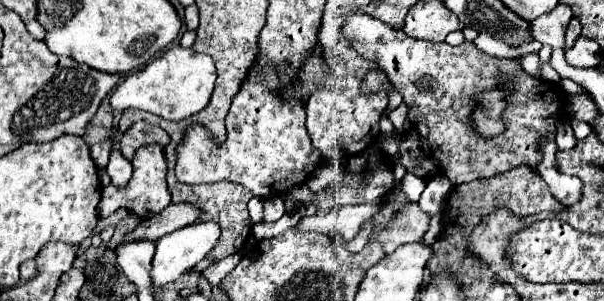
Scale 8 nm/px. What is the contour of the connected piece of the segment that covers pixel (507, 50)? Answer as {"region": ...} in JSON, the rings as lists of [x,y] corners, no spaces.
{"region":[[[480,33],[480,35],[474,39],[474,45],[476,45],[480,51],[484,51],[484,53],[488,53],[490,56],[504,59],[519,58],[528,53],[538,52],[542,47],[542,44],[537,41],[532,41],[517,48],[508,47],[506,43],[498,41],[498,39],[494,39],[494,37],[486,35],[486,33]]]}

